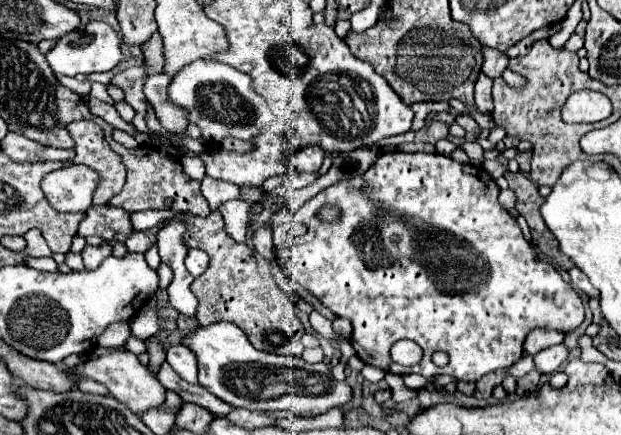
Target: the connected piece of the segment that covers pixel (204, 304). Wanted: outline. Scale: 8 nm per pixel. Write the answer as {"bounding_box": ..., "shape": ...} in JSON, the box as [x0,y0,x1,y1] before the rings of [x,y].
{"bounding_box":[177,212,305,356],"shape":[[[211,212],[206,217],[189,214],[177,218],[183,218],[187,224],[187,246],[201,248],[209,254],[209,268],[191,284],[191,290],[199,300],[195,314],[199,324],[205,326],[227,320],[237,324],[257,350],[285,356],[301,356],[301,336],[305,330],[297,316],[295,304],[275,284],[263,284],[251,248],[247,244],[237,244],[229,238],[220,212]]]}

